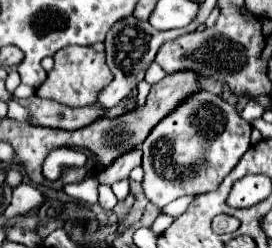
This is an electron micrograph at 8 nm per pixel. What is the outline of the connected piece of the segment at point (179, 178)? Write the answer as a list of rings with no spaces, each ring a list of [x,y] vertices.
[[[196,91],[194,97],[182,101],[168,117],[164,117],[164,121],[156,123],[142,145],[142,187],[146,197],[154,205],[164,207],[182,195],[218,189],[226,173],[232,171],[236,161],[248,151],[250,131],[252,127],[222,97],[210,91]]]

